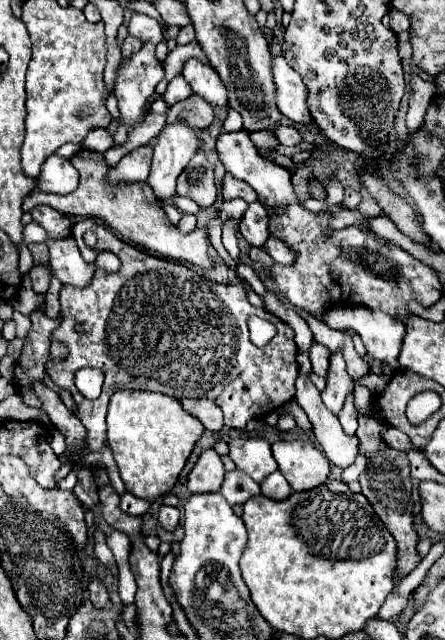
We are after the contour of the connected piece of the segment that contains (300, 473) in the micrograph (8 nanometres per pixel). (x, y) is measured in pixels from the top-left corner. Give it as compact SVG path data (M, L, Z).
M273 442L271 448L273 458L279 464L279 472L285 476L295 492L303 492L307 488L323 484L331 472L327 456L323 456L323 452L311 442Z

